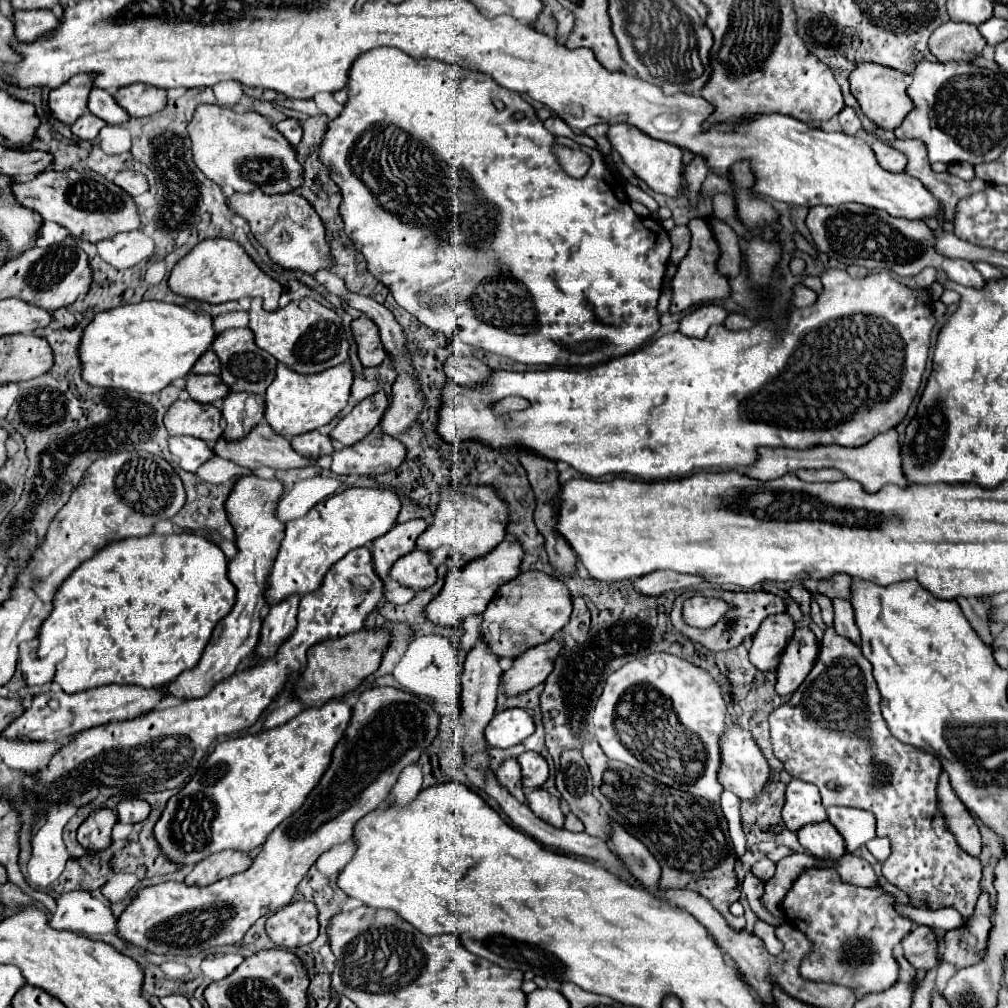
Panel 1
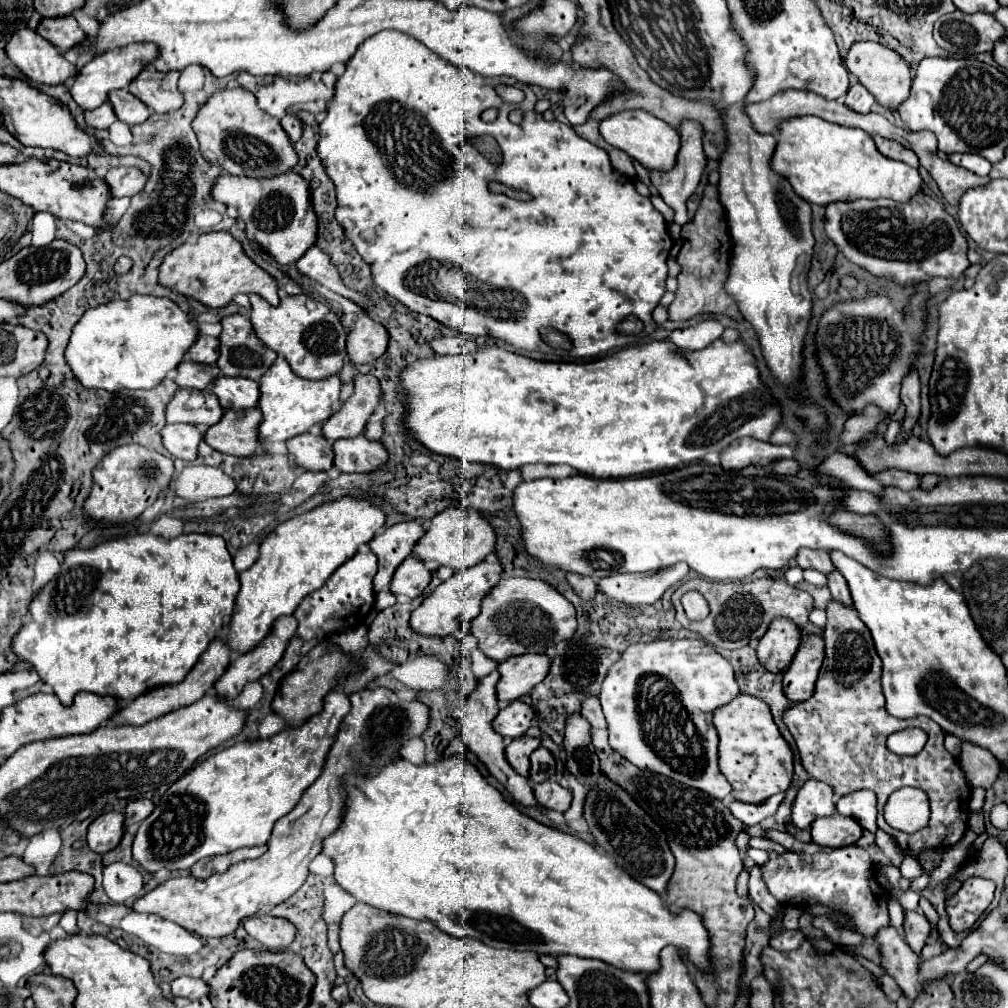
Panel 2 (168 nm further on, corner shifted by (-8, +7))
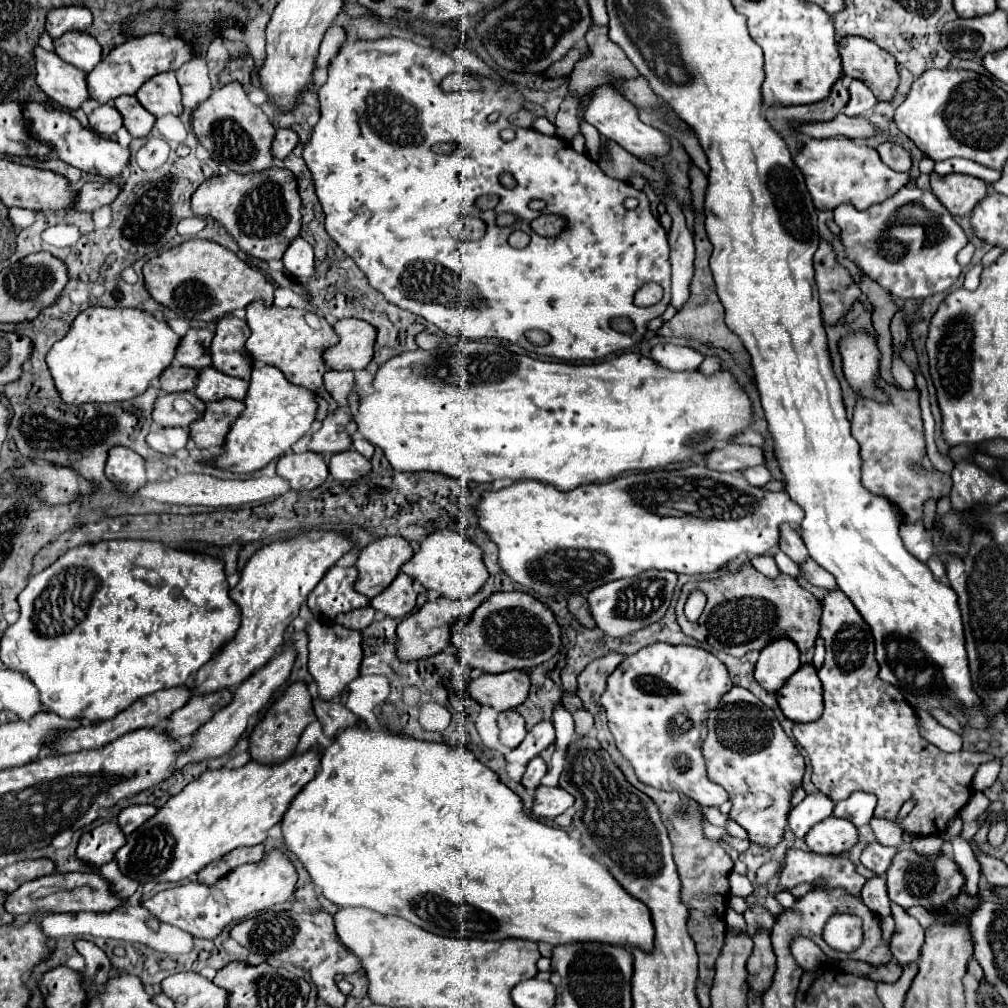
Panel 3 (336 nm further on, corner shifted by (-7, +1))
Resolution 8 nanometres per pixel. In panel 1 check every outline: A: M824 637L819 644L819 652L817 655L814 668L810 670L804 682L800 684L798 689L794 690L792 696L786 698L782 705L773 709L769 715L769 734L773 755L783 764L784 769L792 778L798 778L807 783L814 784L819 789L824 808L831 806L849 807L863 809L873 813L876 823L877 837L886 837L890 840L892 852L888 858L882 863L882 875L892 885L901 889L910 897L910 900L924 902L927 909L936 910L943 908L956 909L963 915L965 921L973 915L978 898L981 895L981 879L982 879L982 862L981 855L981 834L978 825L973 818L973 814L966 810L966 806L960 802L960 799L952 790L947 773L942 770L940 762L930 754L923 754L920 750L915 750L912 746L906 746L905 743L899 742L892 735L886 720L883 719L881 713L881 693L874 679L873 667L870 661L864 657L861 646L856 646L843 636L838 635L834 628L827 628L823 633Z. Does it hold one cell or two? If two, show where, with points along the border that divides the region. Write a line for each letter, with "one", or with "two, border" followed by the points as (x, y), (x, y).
A: two, border (943, 770), (939, 774), (936, 787), (936, 808), (955, 842), (978, 858)

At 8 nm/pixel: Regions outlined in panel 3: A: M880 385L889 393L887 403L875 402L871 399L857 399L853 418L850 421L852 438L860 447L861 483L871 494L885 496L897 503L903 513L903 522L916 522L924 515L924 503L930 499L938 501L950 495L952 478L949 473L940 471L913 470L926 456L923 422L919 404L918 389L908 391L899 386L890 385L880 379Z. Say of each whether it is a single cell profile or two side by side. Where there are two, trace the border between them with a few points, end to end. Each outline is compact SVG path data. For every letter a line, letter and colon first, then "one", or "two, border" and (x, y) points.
A: one

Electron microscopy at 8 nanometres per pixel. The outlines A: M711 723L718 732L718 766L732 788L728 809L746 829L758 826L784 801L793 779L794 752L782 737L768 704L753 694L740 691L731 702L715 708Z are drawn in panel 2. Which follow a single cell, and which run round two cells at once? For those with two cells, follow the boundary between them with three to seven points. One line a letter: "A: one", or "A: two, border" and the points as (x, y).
A: two, border (784, 792), (776, 792), (759, 804), (730, 799)

